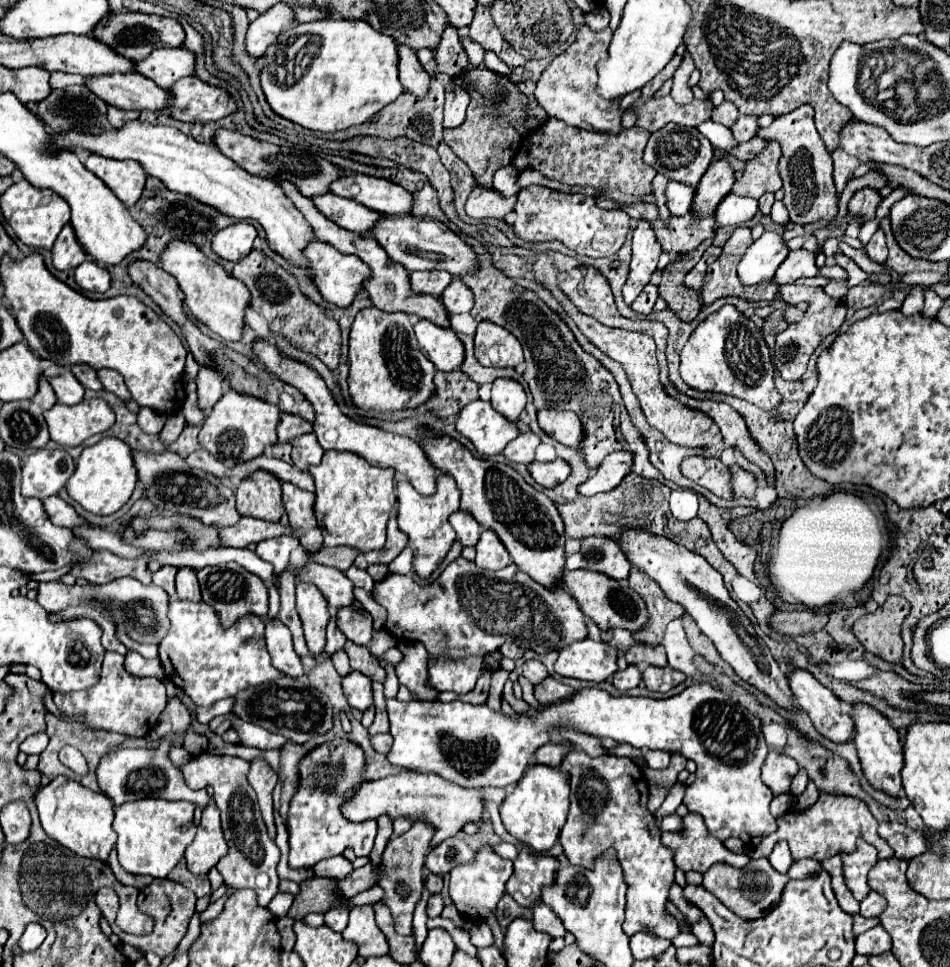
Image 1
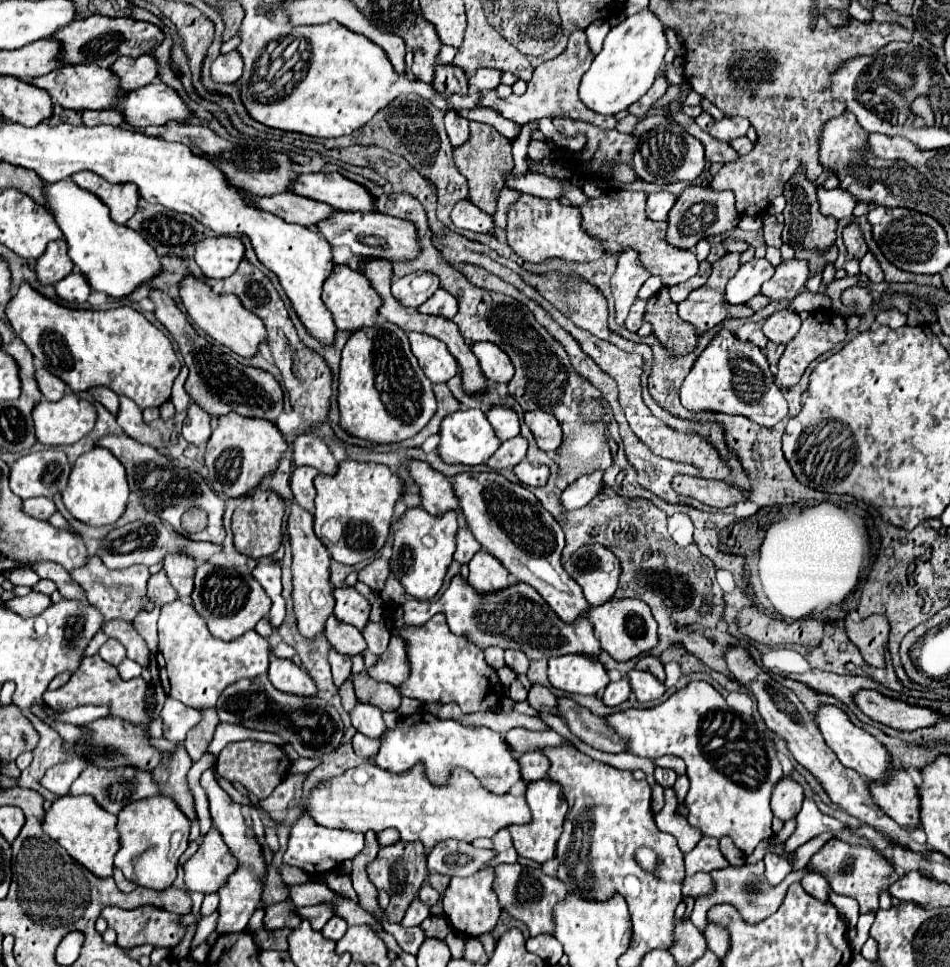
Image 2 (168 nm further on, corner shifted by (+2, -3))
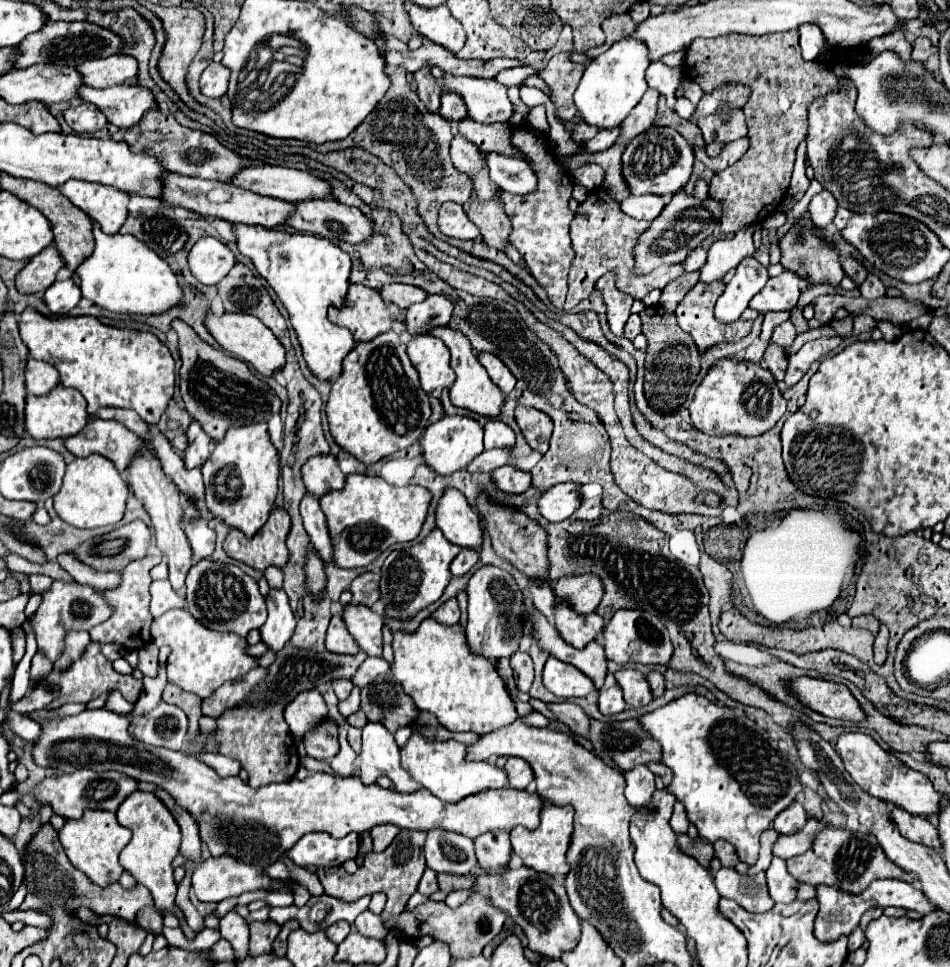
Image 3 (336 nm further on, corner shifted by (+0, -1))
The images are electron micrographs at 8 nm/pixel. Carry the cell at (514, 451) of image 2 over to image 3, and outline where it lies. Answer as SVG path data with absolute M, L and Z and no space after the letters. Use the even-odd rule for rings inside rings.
M508 447L508 449L490 449L490 451L480 453L480 455L478 455L466 469L468 469L470 473L474 473L474 471L492 473L494 469L506 465L510 455L512 455L512 447Z

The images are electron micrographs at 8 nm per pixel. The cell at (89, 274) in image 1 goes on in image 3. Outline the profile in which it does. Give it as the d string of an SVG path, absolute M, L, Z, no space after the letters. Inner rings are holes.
M74 279L66 281L54 281L50 289L44 293L44 301L52 313L68 313L80 303L80 287L74 283Z

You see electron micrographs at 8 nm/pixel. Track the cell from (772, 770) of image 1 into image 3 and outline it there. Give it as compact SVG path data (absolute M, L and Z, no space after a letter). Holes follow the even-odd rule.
M796 799L792 805L788 805L788 809L780 811L774 819L774 829L778 833L796 833L798 829L802 829L806 823L806 811L802 807L802 803Z

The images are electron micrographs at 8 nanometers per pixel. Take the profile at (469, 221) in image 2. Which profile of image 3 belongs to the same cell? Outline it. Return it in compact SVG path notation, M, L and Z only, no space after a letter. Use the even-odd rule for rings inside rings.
M444 203L440 207L438 225L440 225L440 231L450 237L458 237L458 239L478 239L480 237L480 229L476 229L476 225L468 221L464 207L458 203Z

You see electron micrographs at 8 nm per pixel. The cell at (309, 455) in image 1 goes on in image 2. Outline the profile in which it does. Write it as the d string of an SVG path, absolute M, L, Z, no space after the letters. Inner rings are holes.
M296 467L290 487L294 493L294 501L306 509L308 513L314 513L314 497L316 497L316 489L314 489L314 477L318 475L318 471L310 471L310 467Z

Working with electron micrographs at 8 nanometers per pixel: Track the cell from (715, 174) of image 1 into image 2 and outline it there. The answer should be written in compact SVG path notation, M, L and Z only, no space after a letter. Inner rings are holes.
M686 187L682 195L678 195L674 207L668 213L668 229L666 243L676 249L694 249L700 239L726 233L738 225L738 213L734 209L734 193L732 191L710 191L710 187Z

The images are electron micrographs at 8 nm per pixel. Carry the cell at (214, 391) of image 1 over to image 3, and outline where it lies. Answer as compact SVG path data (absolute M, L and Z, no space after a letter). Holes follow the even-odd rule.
M192 421L188 431L188 449L184 451L184 461L188 469L200 467L208 457L210 457L210 449L212 449L212 439L204 433L204 429L200 429L198 421Z

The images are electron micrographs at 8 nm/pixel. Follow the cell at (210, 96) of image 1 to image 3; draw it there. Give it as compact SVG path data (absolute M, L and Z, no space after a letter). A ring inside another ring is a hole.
M84 85L80 89L80 97L86 103L94 103L106 119L120 129L138 125L148 109L158 107L154 93L142 85L116 85L106 89Z

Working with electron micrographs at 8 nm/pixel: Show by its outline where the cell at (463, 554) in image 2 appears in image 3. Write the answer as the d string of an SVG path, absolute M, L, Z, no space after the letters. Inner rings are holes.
M462 549L452 561L450 571L452 575L462 575L462 573L468 573L476 563L478 563L478 553L474 549Z

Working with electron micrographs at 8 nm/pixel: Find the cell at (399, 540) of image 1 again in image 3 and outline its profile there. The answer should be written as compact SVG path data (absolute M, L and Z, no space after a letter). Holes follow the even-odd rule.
M366 571L362 575L358 575L352 585L350 585L350 591L352 591L352 603L358 605L368 605L372 607L378 599L380 599L380 575L378 573L372 573L372 571Z

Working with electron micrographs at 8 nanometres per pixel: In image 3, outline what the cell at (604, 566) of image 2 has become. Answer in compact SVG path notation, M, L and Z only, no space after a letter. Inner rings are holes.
M584 573L580 577L562 577L562 581L556 581L554 591L558 597L568 599L578 613L592 613L604 597L604 583L596 573Z

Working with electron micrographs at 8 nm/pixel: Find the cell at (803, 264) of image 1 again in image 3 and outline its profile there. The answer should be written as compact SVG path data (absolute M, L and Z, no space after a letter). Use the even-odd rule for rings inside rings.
M782 271L780 275L768 279L768 285L760 293L756 293L756 297L752 297L750 307L758 309L760 313L782 311L782 309L792 311L792 307L798 303L800 287L802 279L798 273Z

